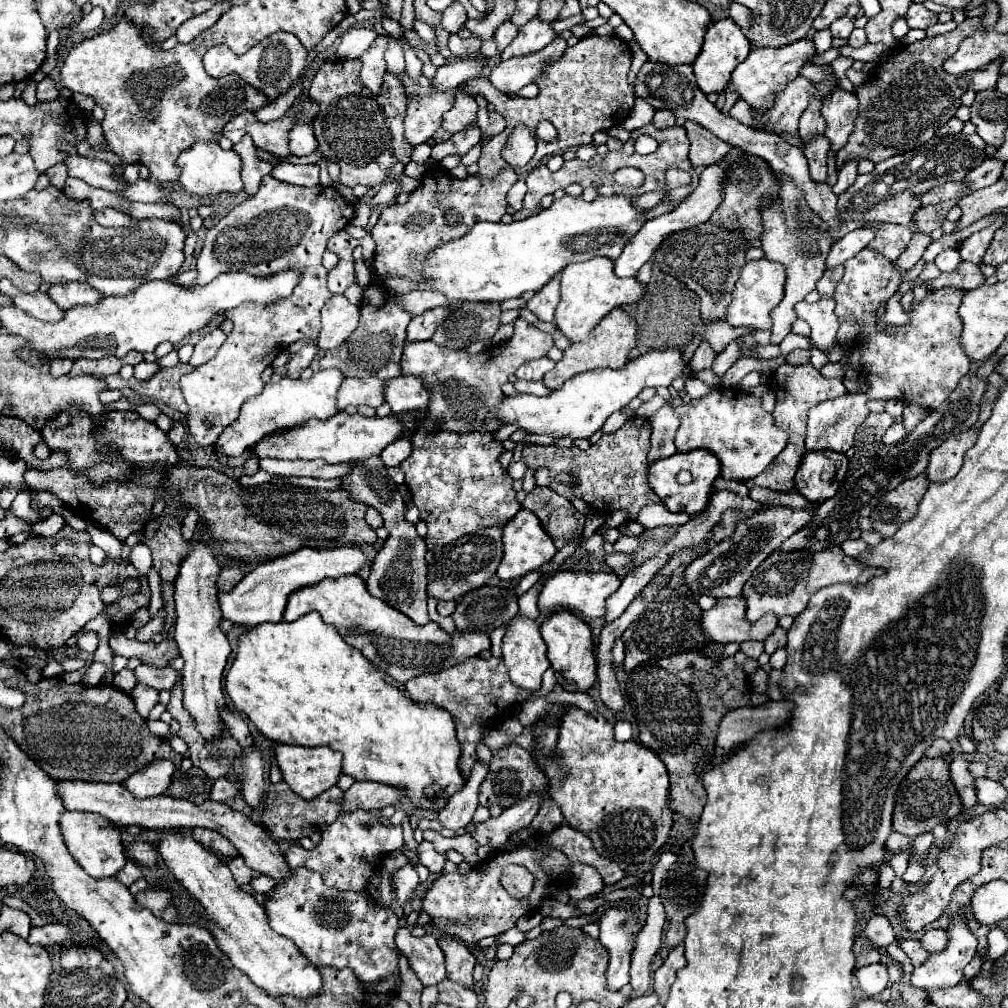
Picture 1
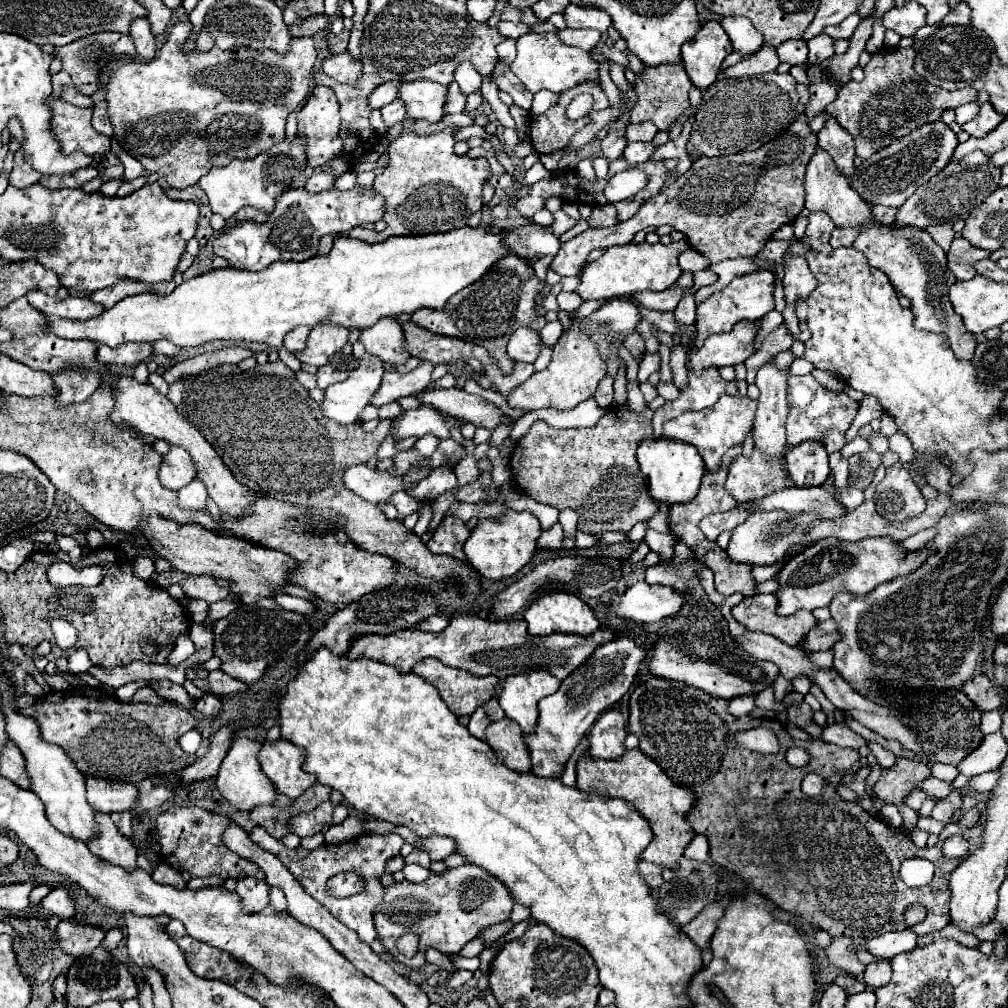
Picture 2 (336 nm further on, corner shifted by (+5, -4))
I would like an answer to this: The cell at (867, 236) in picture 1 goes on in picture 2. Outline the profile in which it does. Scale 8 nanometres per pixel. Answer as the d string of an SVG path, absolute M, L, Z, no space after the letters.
M974 150L966 154L958 162L948 162L944 170L940 170L934 178L924 182L924 186L918 186L918 190L904 202L904 206L898 208L896 214L896 226L918 226L926 228L936 222L956 222L956 220L966 220L968 214L988 198L998 188L1000 180L1000 168L992 164L992 158L982 152Z

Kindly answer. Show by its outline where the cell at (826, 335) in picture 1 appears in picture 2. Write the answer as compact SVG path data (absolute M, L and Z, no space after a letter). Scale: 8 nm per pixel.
M784 254L784 296L796 306L798 320L806 318L808 294L816 288L816 278L808 270L808 262L798 254Z

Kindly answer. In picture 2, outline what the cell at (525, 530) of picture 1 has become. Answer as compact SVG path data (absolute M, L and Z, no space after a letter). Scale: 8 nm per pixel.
M508 510L496 518L480 518L476 528L472 530L470 538L464 544L464 554L468 564L480 574L490 580L500 580L514 576L524 564L530 562L536 550L536 540L542 528L534 514L530 512L514 512Z

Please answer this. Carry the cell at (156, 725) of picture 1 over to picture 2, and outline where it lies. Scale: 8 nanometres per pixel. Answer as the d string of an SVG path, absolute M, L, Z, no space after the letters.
M196 729L186 732L179 738L180 747L189 754L194 754L197 751L201 741L202 736Z

